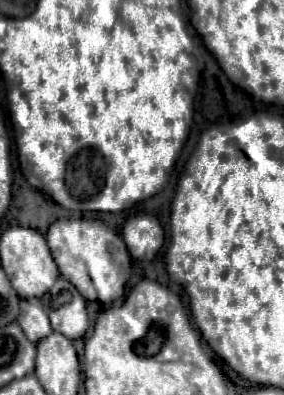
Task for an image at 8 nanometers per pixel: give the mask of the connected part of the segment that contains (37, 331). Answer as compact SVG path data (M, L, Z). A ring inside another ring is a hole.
M39 298L21 300L21 314L17 318L17 324L23 328L25 336L31 342L39 342L41 338L45 338L53 332L51 324L49 324L49 318L43 312L43 306L41 306Z

